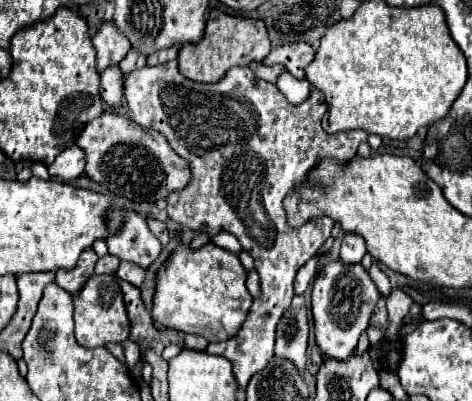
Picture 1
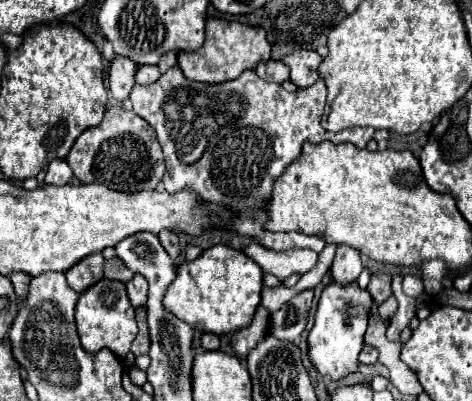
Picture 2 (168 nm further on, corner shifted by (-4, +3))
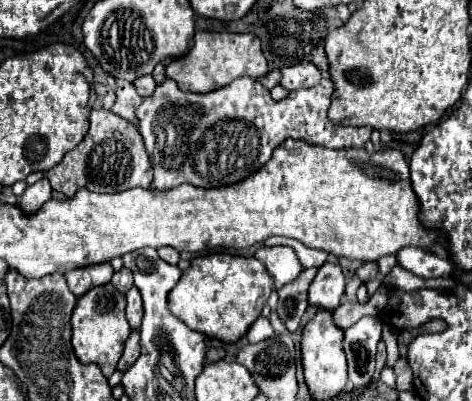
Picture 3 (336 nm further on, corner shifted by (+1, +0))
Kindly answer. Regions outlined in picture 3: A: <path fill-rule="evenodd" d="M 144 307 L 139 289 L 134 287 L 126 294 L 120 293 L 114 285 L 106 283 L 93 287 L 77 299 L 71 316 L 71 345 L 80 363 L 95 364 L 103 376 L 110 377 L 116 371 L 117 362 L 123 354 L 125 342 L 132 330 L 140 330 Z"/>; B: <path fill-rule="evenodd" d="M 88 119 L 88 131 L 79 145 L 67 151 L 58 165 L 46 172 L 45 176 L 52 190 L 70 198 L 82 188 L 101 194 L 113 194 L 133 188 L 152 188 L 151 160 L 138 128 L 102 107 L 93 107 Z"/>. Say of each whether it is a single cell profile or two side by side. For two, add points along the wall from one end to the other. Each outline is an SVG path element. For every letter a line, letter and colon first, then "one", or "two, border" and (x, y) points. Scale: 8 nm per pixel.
A: two, border (125, 294), (125, 317), (132, 329)
B: one

